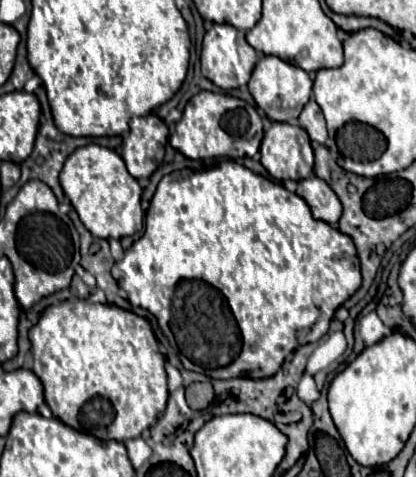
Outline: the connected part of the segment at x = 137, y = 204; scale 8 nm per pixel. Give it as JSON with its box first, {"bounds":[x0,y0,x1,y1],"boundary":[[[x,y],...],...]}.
{"bounds":[60,145,145,239],"boundary":[[[100,145],[76,149],[60,171],[60,185],[80,221],[92,235],[102,239],[122,239],[143,228],[145,211],[141,206],[142,189],[128,173],[122,157],[116,151]]]}

